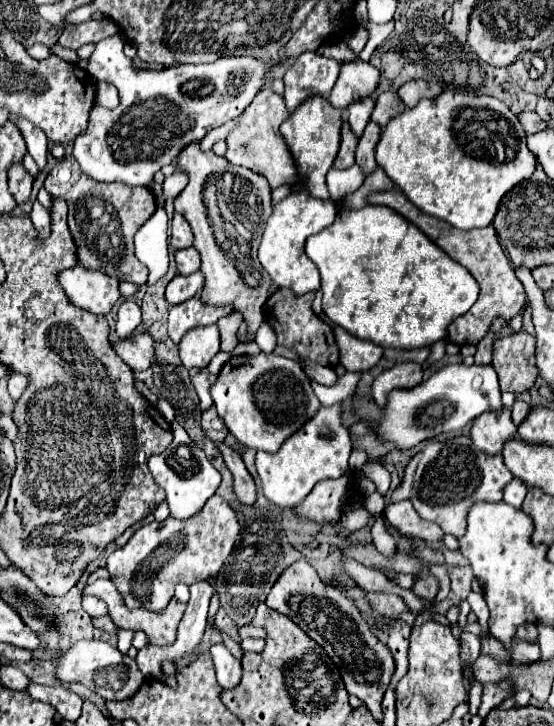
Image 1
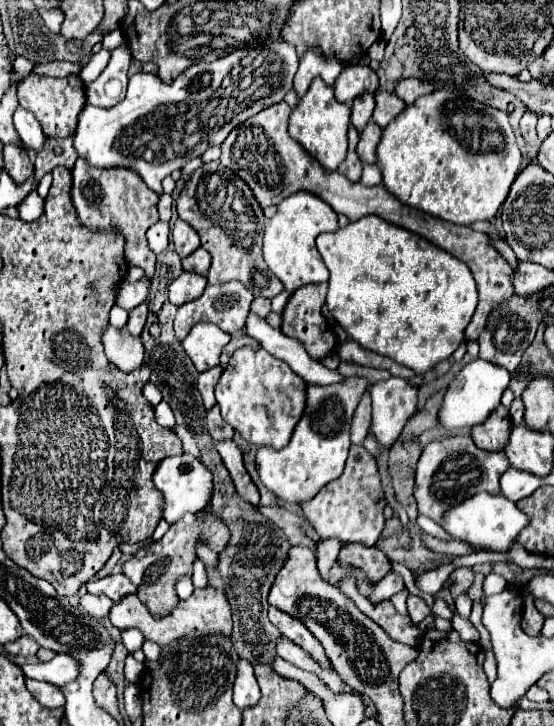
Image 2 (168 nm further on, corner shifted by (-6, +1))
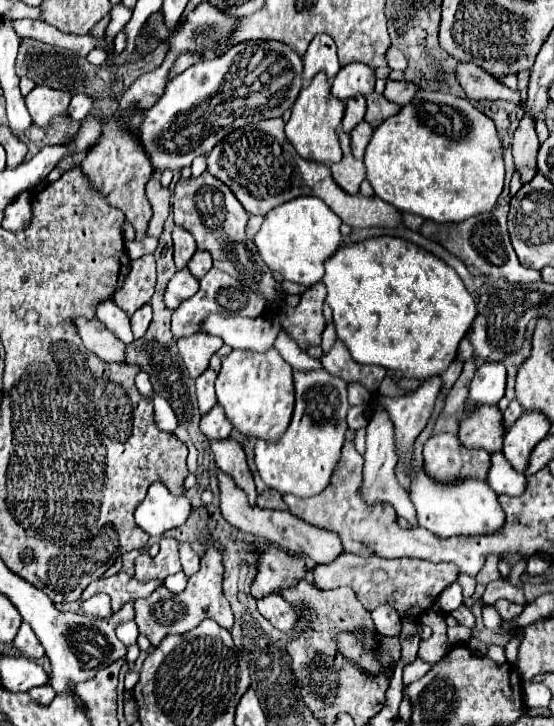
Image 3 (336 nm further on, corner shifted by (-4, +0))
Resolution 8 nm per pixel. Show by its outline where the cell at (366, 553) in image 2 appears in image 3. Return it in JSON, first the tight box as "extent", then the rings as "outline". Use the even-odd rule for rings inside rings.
{"extent":[312,553,460,617],"outline":[[[340,553],[332,563],[322,563],[312,567],[314,585],[318,589],[352,587],[356,597],[366,607],[374,611],[378,605],[390,605],[400,617],[408,617],[416,609],[430,609],[442,589],[458,579],[460,569],[454,563],[428,563],[424,559],[382,559],[378,555],[360,557],[354,553]],[[396,571],[396,573],[394,573]]]}

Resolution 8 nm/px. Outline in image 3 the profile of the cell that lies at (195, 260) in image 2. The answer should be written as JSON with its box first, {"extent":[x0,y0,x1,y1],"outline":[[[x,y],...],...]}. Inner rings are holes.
{"extent":[188,251,212,279],"outline":[[[196,251],[194,257],[192,257],[190,263],[188,263],[188,269],[190,269],[190,273],[192,273],[194,277],[198,277],[198,279],[200,279],[200,275],[206,275],[206,273],[212,269],[212,257],[210,257],[210,253],[206,253],[206,251]]]}

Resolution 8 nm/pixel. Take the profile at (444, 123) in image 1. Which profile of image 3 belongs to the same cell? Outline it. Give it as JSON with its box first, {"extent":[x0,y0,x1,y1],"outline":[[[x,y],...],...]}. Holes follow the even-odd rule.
{"extent":[364,89,504,223],"outline":[[[422,89],[408,105],[400,109],[400,113],[392,115],[374,129],[366,147],[364,165],[366,179],[382,201],[394,205],[398,211],[408,211],[436,223],[460,223],[472,215],[490,211],[496,205],[504,185],[502,145],[496,135],[494,121],[466,99]]]}

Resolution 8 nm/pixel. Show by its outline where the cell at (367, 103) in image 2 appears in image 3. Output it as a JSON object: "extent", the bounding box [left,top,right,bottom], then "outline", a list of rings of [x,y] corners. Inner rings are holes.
{"extent":[342,95,366,133],"outline":[[[362,95],[348,99],[346,101],[346,113],[342,119],[342,129],[346,133],[350,133],[360,121],[364,121],[364,113],[366,113],[366,99]]]}

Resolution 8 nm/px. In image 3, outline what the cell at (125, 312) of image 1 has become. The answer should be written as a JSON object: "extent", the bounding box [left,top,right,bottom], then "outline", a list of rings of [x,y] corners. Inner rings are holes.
{"extent":[130,303,152,339],"outline":[[[146,303],[144,307],[140,307],[140,309],[132,315],[130,323],[132,323],[134,339],[140,339],[140,337],[146,333],[146,329],[148,329],[148,325],[150,325],[150,319],[152,319],[152,307],[150,307],[148,303]]]}

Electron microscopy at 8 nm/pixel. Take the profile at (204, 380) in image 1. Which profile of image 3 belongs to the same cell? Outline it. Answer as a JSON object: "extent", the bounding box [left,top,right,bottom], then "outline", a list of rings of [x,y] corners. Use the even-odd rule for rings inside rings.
{"extent":[196,369,216,413],"outline":[[[206,369],[198,379],[196,379],[196,395],[198,395],[198,407],[200,413],[208,413],[216,405],[216,393],[214,393],[214,381],[216,381],[216,371]]]}

